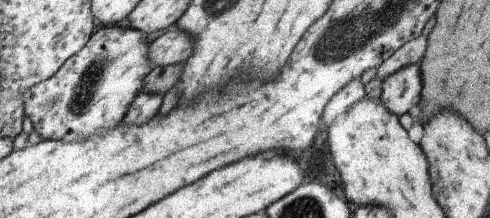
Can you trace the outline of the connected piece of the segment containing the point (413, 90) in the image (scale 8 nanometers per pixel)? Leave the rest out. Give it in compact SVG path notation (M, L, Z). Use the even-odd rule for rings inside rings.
M417 64L406 65L383 79L379 99L397 117L420 103L422 73Z

